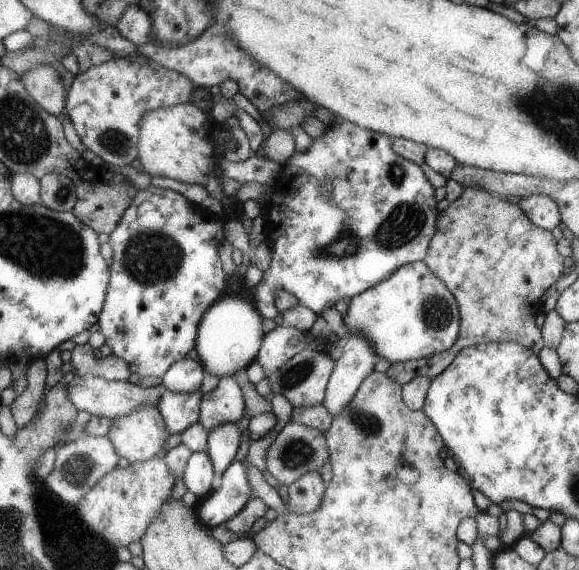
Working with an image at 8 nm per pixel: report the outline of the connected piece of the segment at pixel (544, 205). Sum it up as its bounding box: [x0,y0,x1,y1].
[518,193,562,231]

